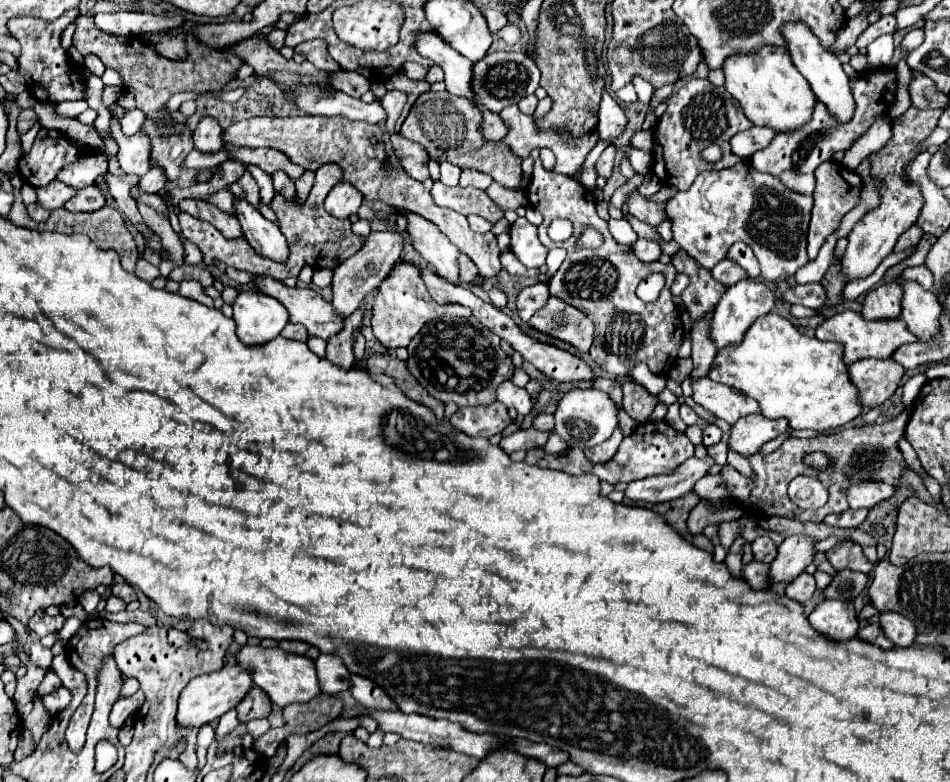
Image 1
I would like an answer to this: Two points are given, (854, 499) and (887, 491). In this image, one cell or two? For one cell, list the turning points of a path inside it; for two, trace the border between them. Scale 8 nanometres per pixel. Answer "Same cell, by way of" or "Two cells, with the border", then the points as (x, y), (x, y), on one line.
Same cell, by way of (878, 494)

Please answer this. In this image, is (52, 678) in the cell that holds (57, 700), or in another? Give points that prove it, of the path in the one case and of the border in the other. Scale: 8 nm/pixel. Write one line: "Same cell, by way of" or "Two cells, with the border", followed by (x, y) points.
Two cells, with the border (42, 696), (51, 694), (53, 691), (56, 691), (58, 688), (60, 688), (60, 686), (62, 686)

